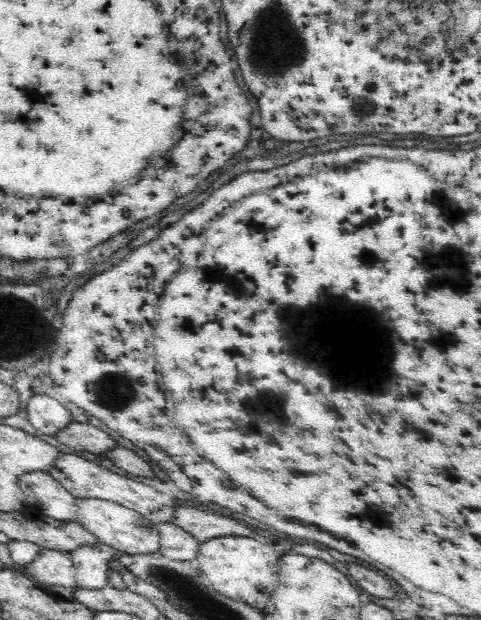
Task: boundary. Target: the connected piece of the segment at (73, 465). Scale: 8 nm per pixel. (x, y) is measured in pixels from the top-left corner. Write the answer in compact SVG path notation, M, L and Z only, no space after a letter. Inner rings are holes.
M59 453L55 462L46 471L59 485L63 486L75 499L102 499L112 501L119 505L131 508L154 524L164 524L171 522L175 503L169 501L163 493L141 482L131 481L131 479L117 475L97 463L87 461L77 455L65 455Z

